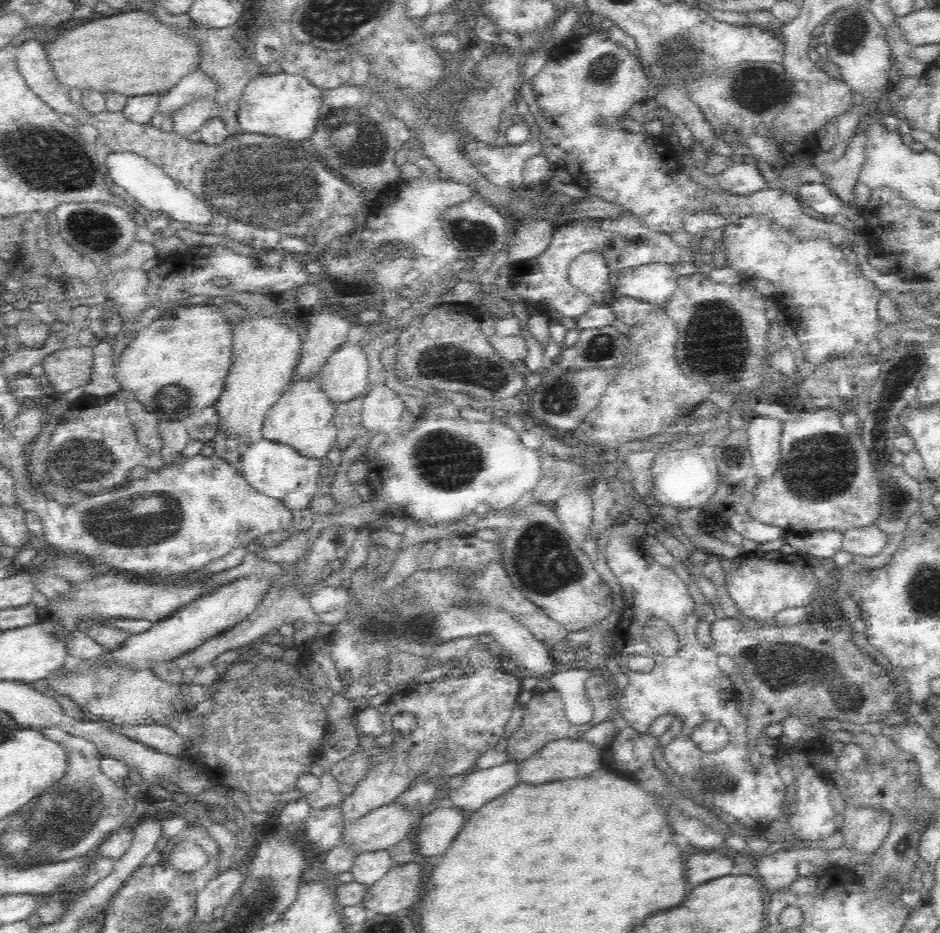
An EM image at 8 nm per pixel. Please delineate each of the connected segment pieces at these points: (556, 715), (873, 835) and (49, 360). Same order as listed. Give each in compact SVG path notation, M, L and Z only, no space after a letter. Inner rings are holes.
M554 689L533 694L528 703L522 705L522 712L523 719L521 726L507 738L506 751L510 759L516 763L530 758L532 754L544 748L544 745L548 744L548 742L560 740L561 738L578 740L582 734L592 728L592 726L588 725L576 726L569 722L563 709L562 697Z
M846 805L844 822L839 826L843 845L860 855L870 855L880 849L890 834L893 816L884 810L855 808Z
M81 345L75 348L64 346L46 356L41 365L44 367L44 376L52 384L54 392L66 393L90 382L93 348Z

